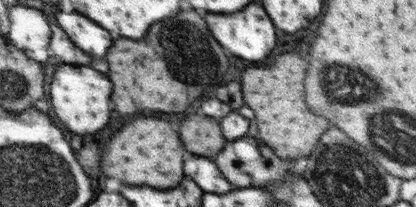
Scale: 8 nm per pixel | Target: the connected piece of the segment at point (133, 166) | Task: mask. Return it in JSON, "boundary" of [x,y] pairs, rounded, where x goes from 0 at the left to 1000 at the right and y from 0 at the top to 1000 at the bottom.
{"boundary":[[[329,570],[320,599],[296,618],[248,734],[248,831],[267,860],[286,860],[310,899],[368,899],[368,908],[421,908],[440,870],[440,763],[445,705],[430,638],[416,628],[411,589],[373,570]]]}

